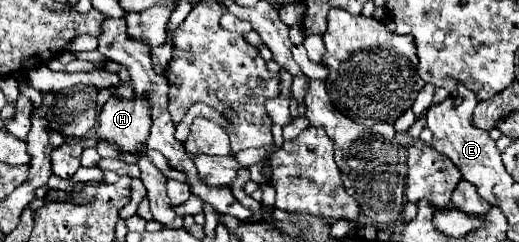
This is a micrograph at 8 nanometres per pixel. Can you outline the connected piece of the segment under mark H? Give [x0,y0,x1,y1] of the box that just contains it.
[98,95,150,153]

